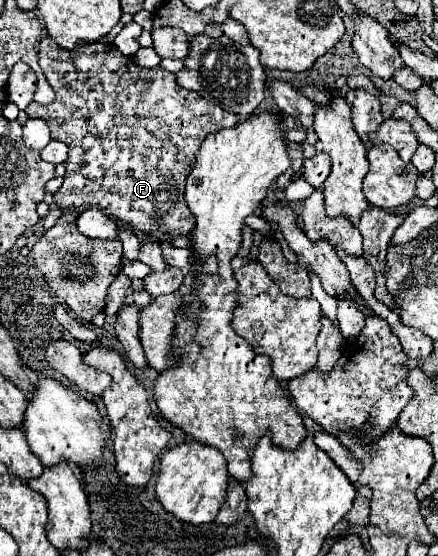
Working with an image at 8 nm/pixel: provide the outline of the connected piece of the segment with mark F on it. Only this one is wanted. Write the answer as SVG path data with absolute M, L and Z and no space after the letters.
M51 36L43 38L41 40L41 46L39 46L39 66L43 70L43 74L47 76L49 84L53 86L55 90L55 100L51 104L37 104L37 102L31 102L25 112L29 118L43 118L49 128L51 128L51 138L53 140L59 140L63 144L69 146L69 156L65 160L65 166L67 166L67 172L63 176L63 186L53 194L53 200L59 208L63 210L75 210L75 208L89 208L89 206L95 206L99 210L103 210L105 214L115 214L115 220L125 226L125 228L131 228L135 234L139 234L141 238L147 238L151 242L171 242L171 238L175 236L191 236L193 230L195 230L195 216L191 214L191 210L187 208L187 202L185 202L185 180L189 176L189 172L193 170L193 162L197 158L197 152L201 148L201 142L205 140L207 134L211 132L217 132L221 128L231 128L239 122L239 116L237 114L231 114L211 102L207 102L205 98L201 98L197 92L193 90L185 90L177 84L175 76L171 72L167 72L165 68L161 66L155 66L155 68L143 68L139 64L135 64L133 58L121 54L113 44L103 44L103 42L91 42L91 44L85 44L77 50L65 50L61 46L55 44L55 40Z

